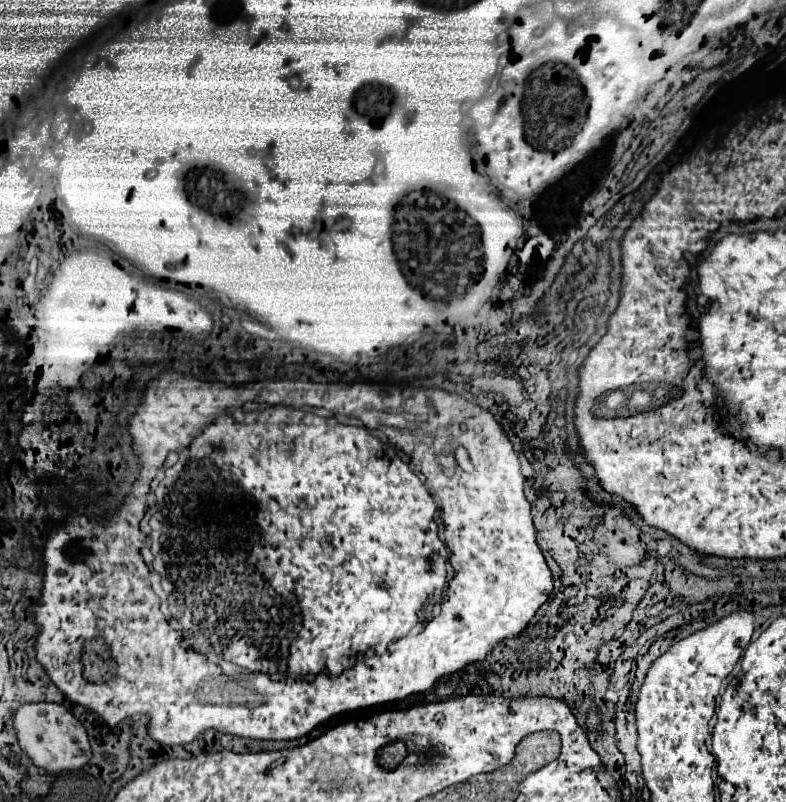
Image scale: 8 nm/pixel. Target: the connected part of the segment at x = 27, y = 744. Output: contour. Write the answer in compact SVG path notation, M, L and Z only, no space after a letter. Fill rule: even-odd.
M30 702L30 704L20 706L14 716L14 730L16 730L20 748L32 760L32 764L46 772L80 770L92 758L90 740L88 740L88 732L84 724L76 720L64 704Z

